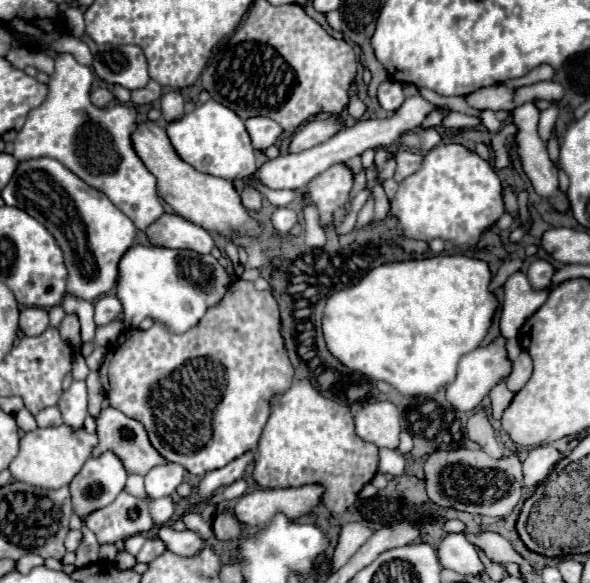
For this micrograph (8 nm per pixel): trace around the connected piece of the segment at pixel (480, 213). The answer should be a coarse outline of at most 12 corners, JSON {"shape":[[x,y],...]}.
{"shape":[[430,149],[388,211],[398,237],[478,243],[502,213],[496,169]]}

